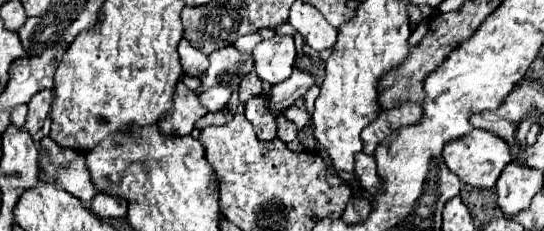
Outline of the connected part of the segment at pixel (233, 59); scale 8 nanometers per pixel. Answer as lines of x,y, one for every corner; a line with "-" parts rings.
235,46
221,48
209,54
209,68
201,74
201,88
197,92
209,90
215,84
225,84
229,88
237,88
241,78
253,70
251,54
239,52

